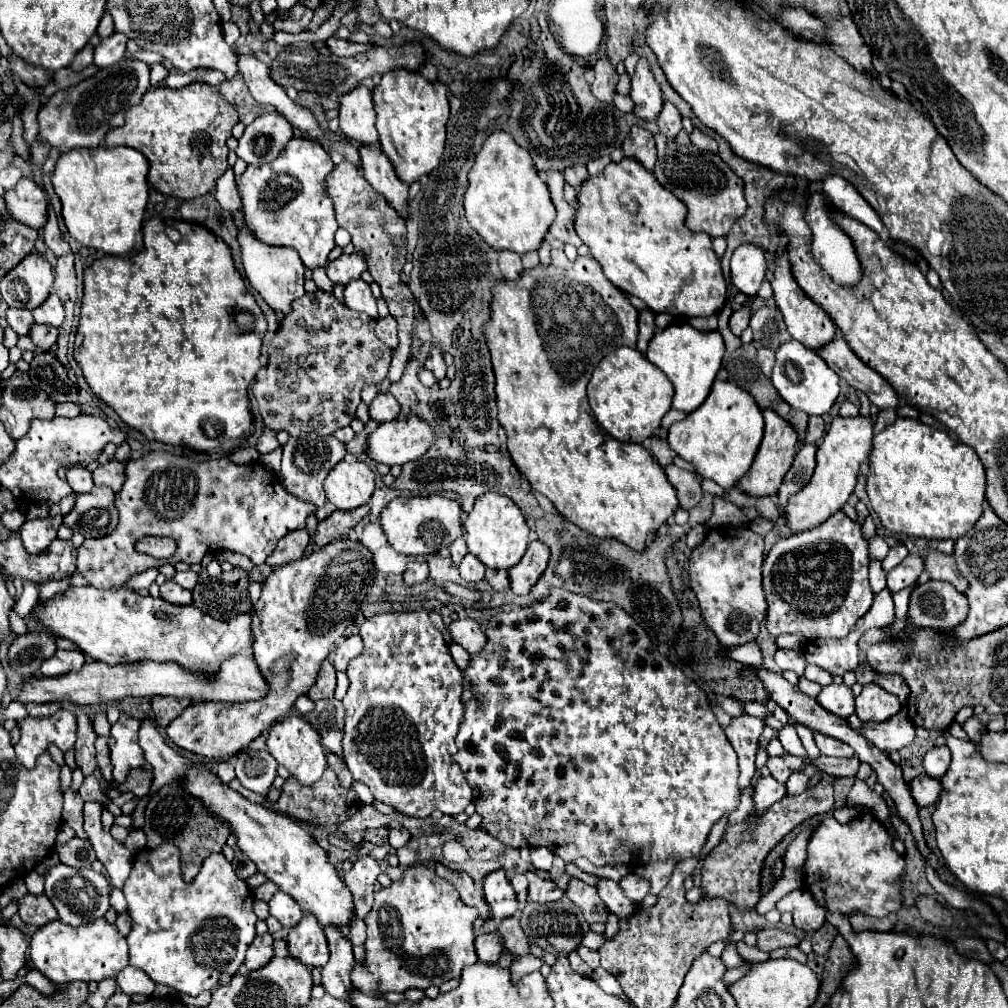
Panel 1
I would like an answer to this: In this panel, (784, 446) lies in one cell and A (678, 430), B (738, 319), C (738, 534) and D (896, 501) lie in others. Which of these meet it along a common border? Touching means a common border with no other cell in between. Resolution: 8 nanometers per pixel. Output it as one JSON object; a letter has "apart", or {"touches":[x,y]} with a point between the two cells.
{"A":{"touches":[756,450]},"B":"apart","C":"apart","D":"apart"}

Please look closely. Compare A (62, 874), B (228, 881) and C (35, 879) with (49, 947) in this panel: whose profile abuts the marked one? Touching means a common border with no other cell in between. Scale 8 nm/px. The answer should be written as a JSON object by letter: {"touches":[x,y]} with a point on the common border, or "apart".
{"A":{"touches":[81,923]},"B":{"touches":[127,950]},"C":"apart"}

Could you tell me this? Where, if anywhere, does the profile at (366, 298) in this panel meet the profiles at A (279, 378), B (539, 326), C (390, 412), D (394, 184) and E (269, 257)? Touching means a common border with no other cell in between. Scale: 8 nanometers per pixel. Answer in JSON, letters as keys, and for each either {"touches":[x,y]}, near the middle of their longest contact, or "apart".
{"A":{"touches":[358,310]},"B":"apart","C":"apart","D":"apart","E":"apart"}

